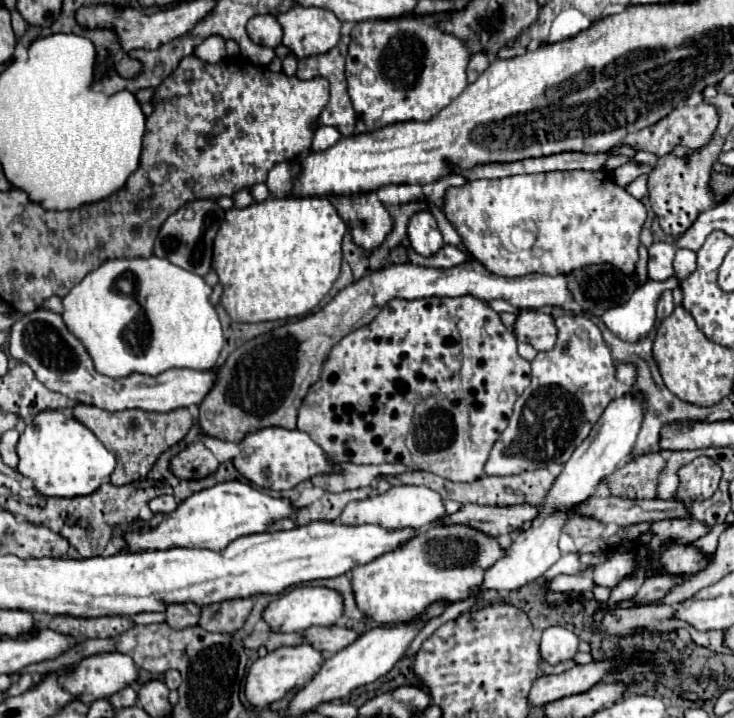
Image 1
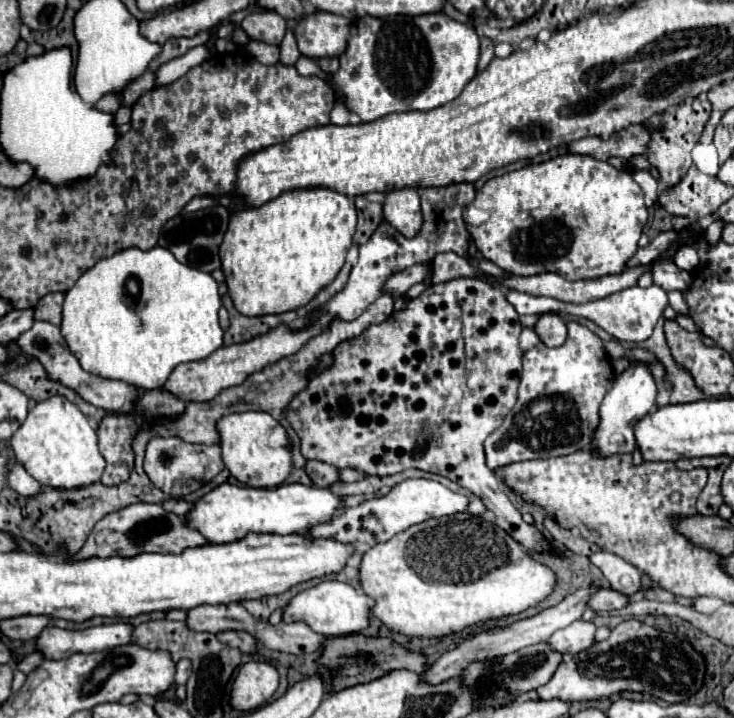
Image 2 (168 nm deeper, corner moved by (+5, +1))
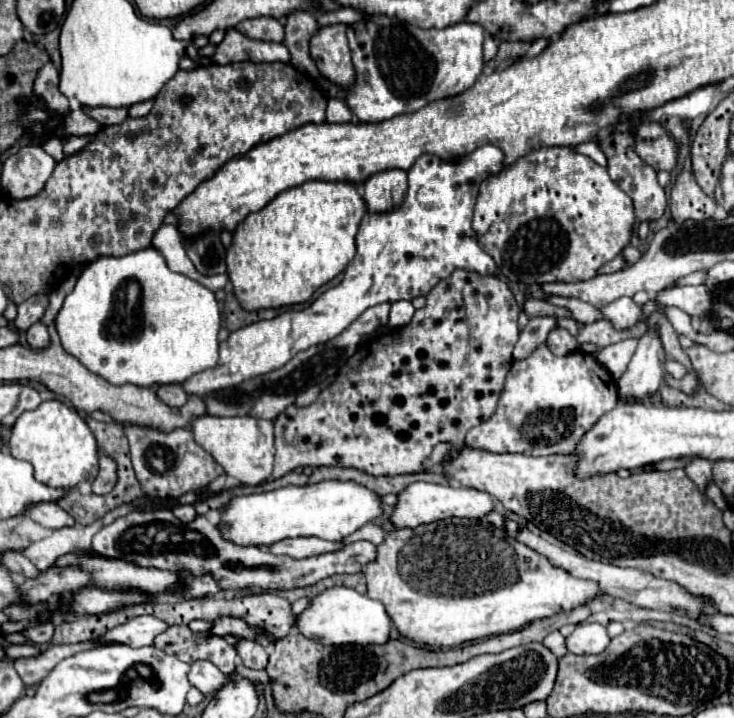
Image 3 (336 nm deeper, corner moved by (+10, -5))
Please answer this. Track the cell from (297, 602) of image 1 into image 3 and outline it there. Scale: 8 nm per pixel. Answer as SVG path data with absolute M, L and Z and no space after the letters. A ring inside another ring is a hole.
M330 587L312 599L312 605L300 613L296 629L302 635L326 645L382 645L390 641L392 619L384 605L350 587Z

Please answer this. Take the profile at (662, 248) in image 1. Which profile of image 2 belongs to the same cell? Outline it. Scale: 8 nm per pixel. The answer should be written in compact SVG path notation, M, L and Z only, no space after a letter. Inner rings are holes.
M667 257L655 259L651 271L653 271L653 283L663 287L665 291L673 291L673 289L683 291L683 289L687 289L687 285L691 285L691 273L679 269Z

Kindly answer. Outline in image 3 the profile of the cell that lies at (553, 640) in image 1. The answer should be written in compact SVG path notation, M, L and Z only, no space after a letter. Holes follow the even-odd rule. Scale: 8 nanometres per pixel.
M580 623L568 637L568 651L576 655L600 655L610 641L612 639L604 625Z

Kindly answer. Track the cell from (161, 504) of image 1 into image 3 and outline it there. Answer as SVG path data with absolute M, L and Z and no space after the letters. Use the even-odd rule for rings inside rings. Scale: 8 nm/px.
M180 505L180 507L176 507L174 509L174 515L182 521L182 523L190 523L190 521L194 521L196 519L196 509L194 509L194 505Z

